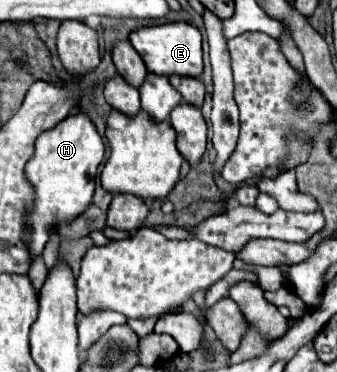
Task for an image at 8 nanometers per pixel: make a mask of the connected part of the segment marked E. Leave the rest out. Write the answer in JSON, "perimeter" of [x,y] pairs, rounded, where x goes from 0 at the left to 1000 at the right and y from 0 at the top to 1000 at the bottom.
{"perimeter":[[[496,62],[472,73],[424,73],[383,94],[383,116],[430,164],[436,185],[460,202],[531,202],[531,207],[579,207],[602,202],[602,142],[596,142],[596,89],[567,62]]]}

